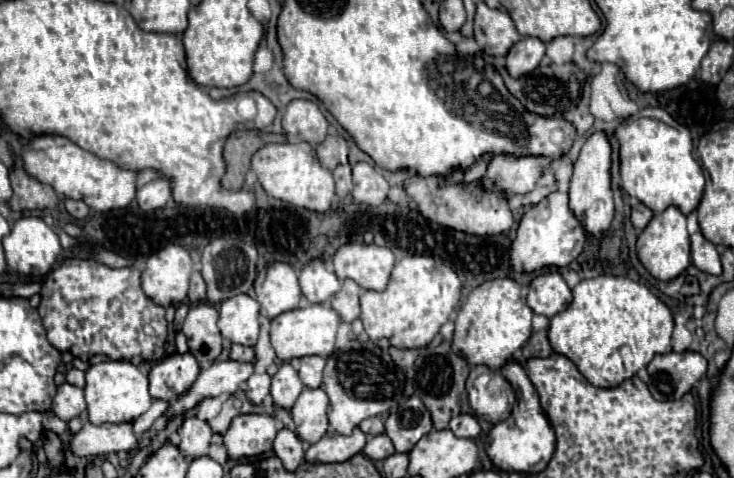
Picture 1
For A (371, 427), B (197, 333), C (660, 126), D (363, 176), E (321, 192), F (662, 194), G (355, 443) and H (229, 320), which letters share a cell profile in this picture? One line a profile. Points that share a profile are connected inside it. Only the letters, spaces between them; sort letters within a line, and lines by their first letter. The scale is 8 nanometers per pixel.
A
B
C F
D
E
G
H

